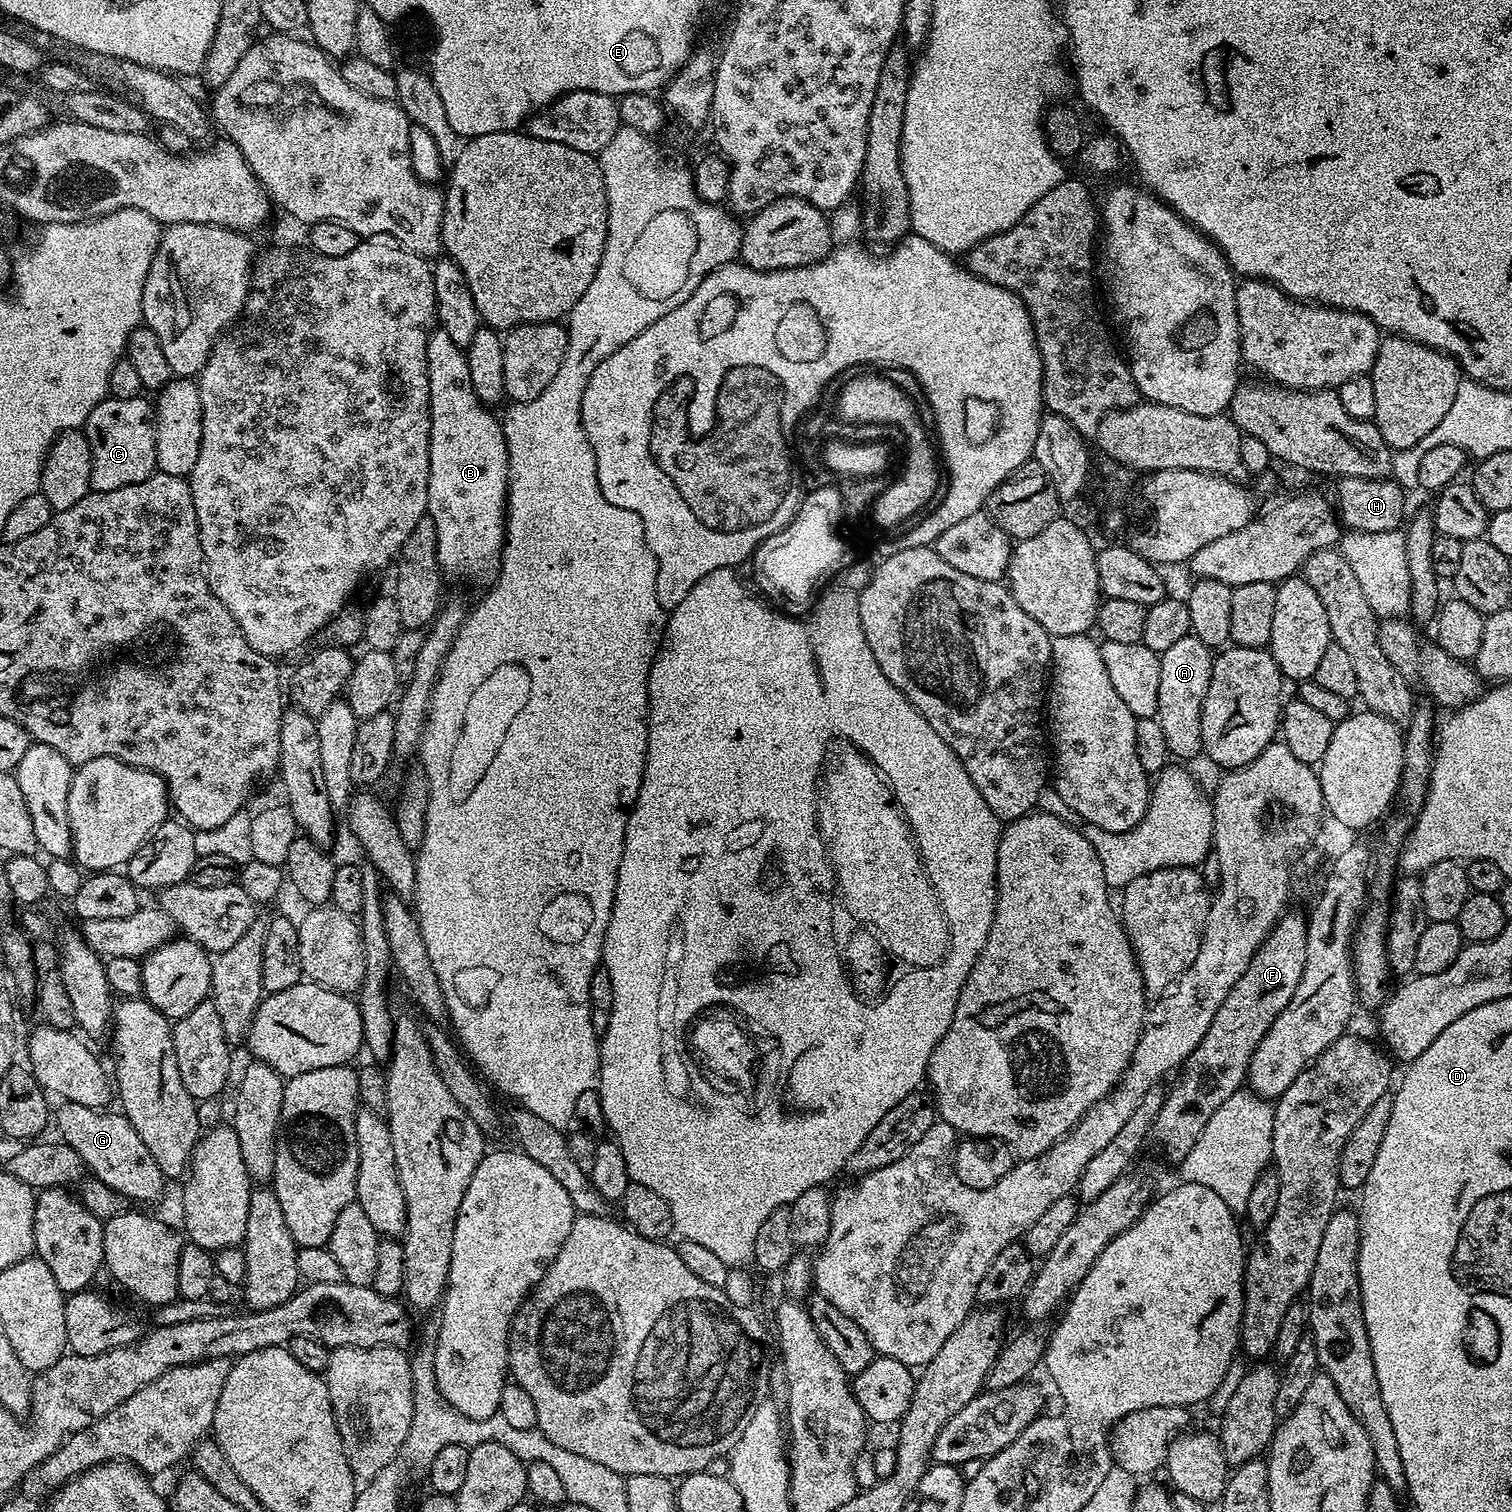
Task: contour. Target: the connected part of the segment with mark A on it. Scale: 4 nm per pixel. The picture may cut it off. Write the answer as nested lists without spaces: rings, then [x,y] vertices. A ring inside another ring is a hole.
[[[1194,634],[1182,638],[1179,642],[1174,642],[1170,650],[1159,653],[1160,673],[1158,674],[1158,710],[1154,719],[1162,726],[1162,734],[1166,738],[1166,746],[1169,753],[1177,761],[1189,762],[1197,755],[1203,753],[1204,743],[1202,742],[1202,706],[1206,698],[1206,690],[1210,686],[1212,677],[1212,661],[1214,659],[1213,649],[1206,646]]]

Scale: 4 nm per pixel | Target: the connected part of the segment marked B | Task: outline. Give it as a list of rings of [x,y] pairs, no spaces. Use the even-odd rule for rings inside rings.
[[[437,327],[429,331],[428,345],[426,346],[426,362],[428,363],[428,377],[430,378],[430,402],[432,403],[432,429],[430,430],[430,474],[428,475],[428,510],[436,533],[438,534],[438,558],[441,569],[445,573],[457,572],[460,576],[472,575],[480,580],[483,576],[489,578],[497,575],[500,567],[500,558],[504,551],[504,538],[506,535],[506,505],[508,503],[508,443],[504,437],[504,425],[499,419],[491,416],[489,409],[481,404],[479,398],[474,395],[474,382],[470,382],[470,366],[465,349],[459,348],[454,342],[450,342],[450,334],[446,330]]]

